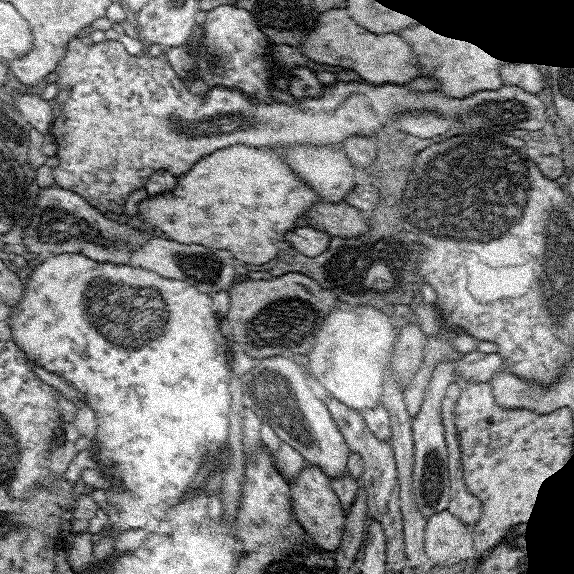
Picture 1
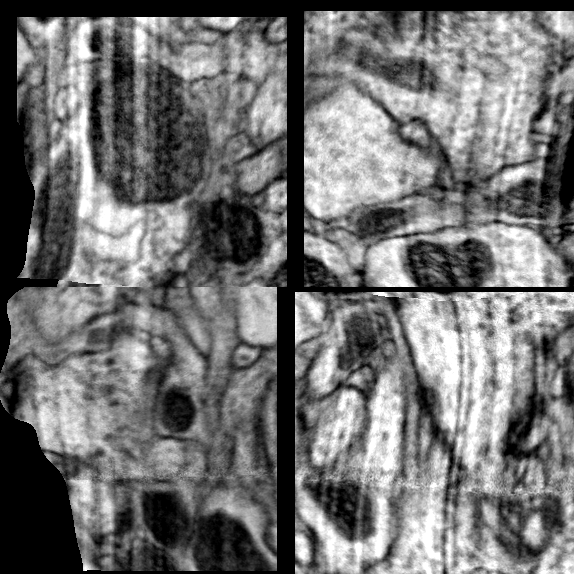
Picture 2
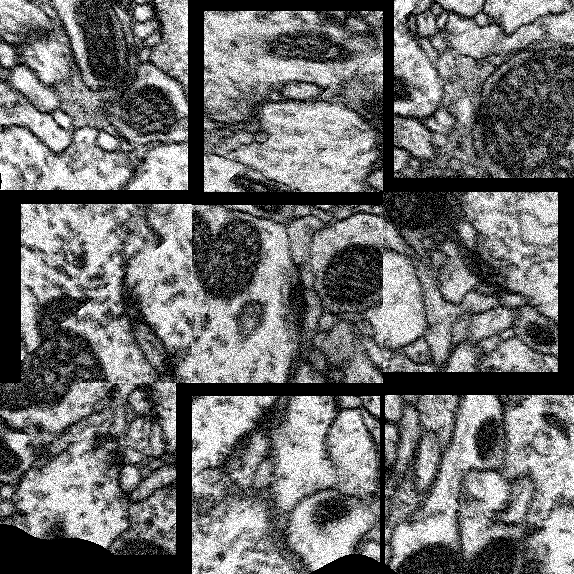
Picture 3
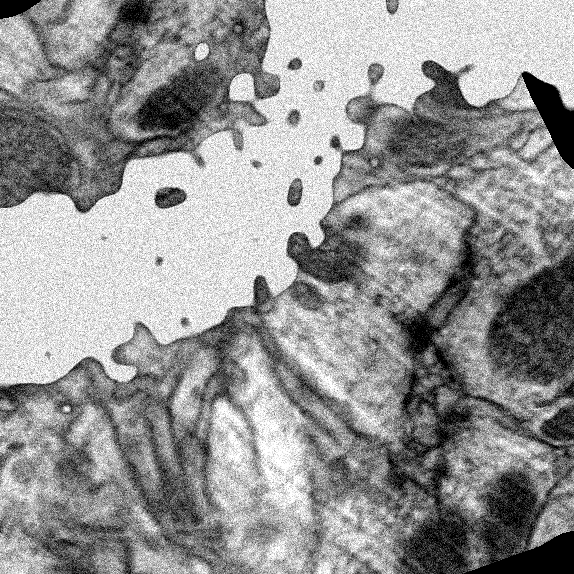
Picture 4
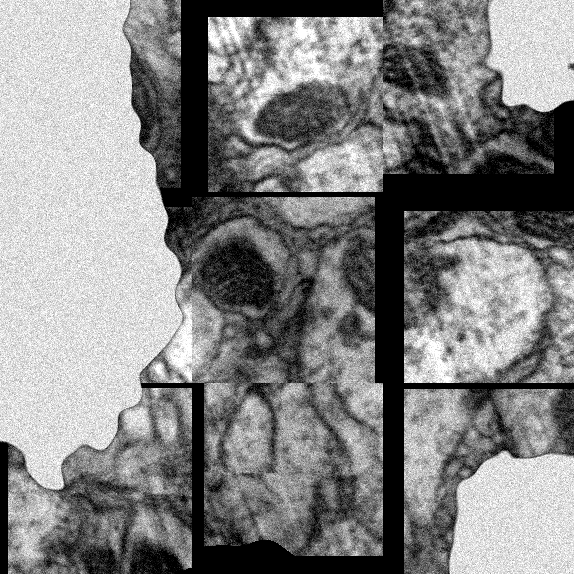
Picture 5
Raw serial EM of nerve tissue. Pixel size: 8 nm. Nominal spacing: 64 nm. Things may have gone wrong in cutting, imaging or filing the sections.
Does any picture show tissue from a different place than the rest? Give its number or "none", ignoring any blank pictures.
none

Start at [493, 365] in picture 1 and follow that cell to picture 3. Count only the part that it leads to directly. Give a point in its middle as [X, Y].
[490, 323]

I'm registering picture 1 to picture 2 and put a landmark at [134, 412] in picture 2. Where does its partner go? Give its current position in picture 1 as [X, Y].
[464, 479]

